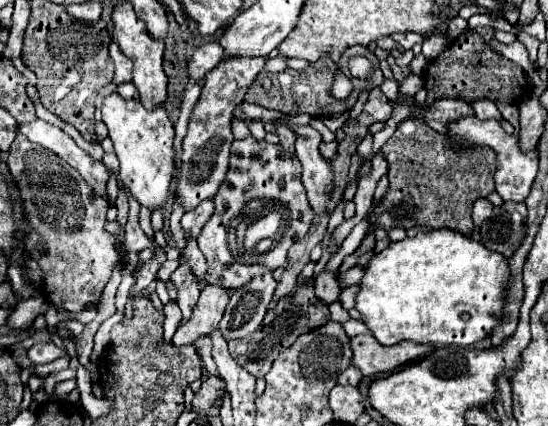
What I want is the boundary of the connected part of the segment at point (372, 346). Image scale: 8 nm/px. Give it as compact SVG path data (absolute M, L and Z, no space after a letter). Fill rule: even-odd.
M357 335L351 337L351 351L353 359L351 363L365 375L377 375L377 373L387 373L395 371L397 367L411 363L419 357L425 357L429 353L429 345L421 347L419 343L409 343L401 341L393 347L381 347L373 335Z

